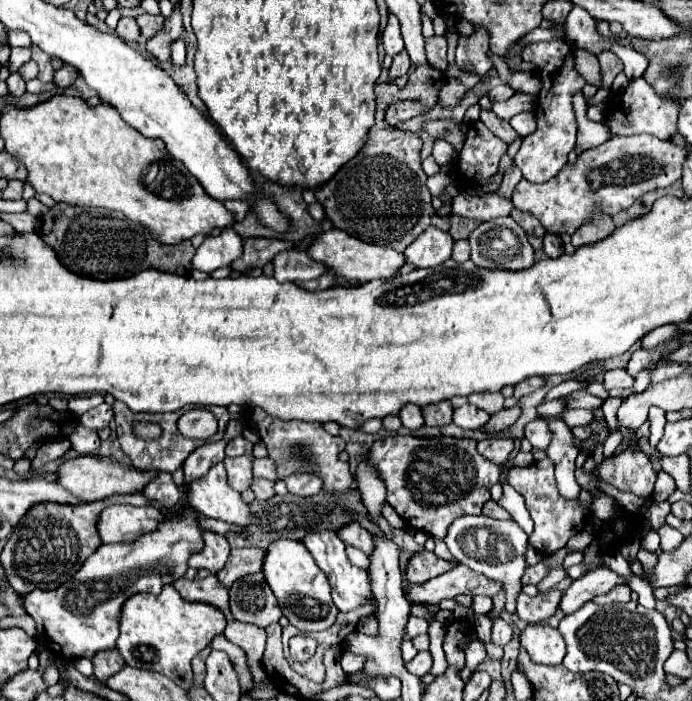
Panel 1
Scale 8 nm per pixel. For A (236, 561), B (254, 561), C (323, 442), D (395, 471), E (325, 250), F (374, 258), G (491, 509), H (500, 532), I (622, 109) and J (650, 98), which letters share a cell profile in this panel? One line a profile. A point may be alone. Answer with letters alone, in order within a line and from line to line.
A B
C
D
E F
G
H
I J

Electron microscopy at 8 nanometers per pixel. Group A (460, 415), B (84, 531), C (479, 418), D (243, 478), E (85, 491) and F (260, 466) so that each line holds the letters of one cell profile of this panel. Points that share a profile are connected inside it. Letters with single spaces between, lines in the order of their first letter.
A C
B
D
E
F

